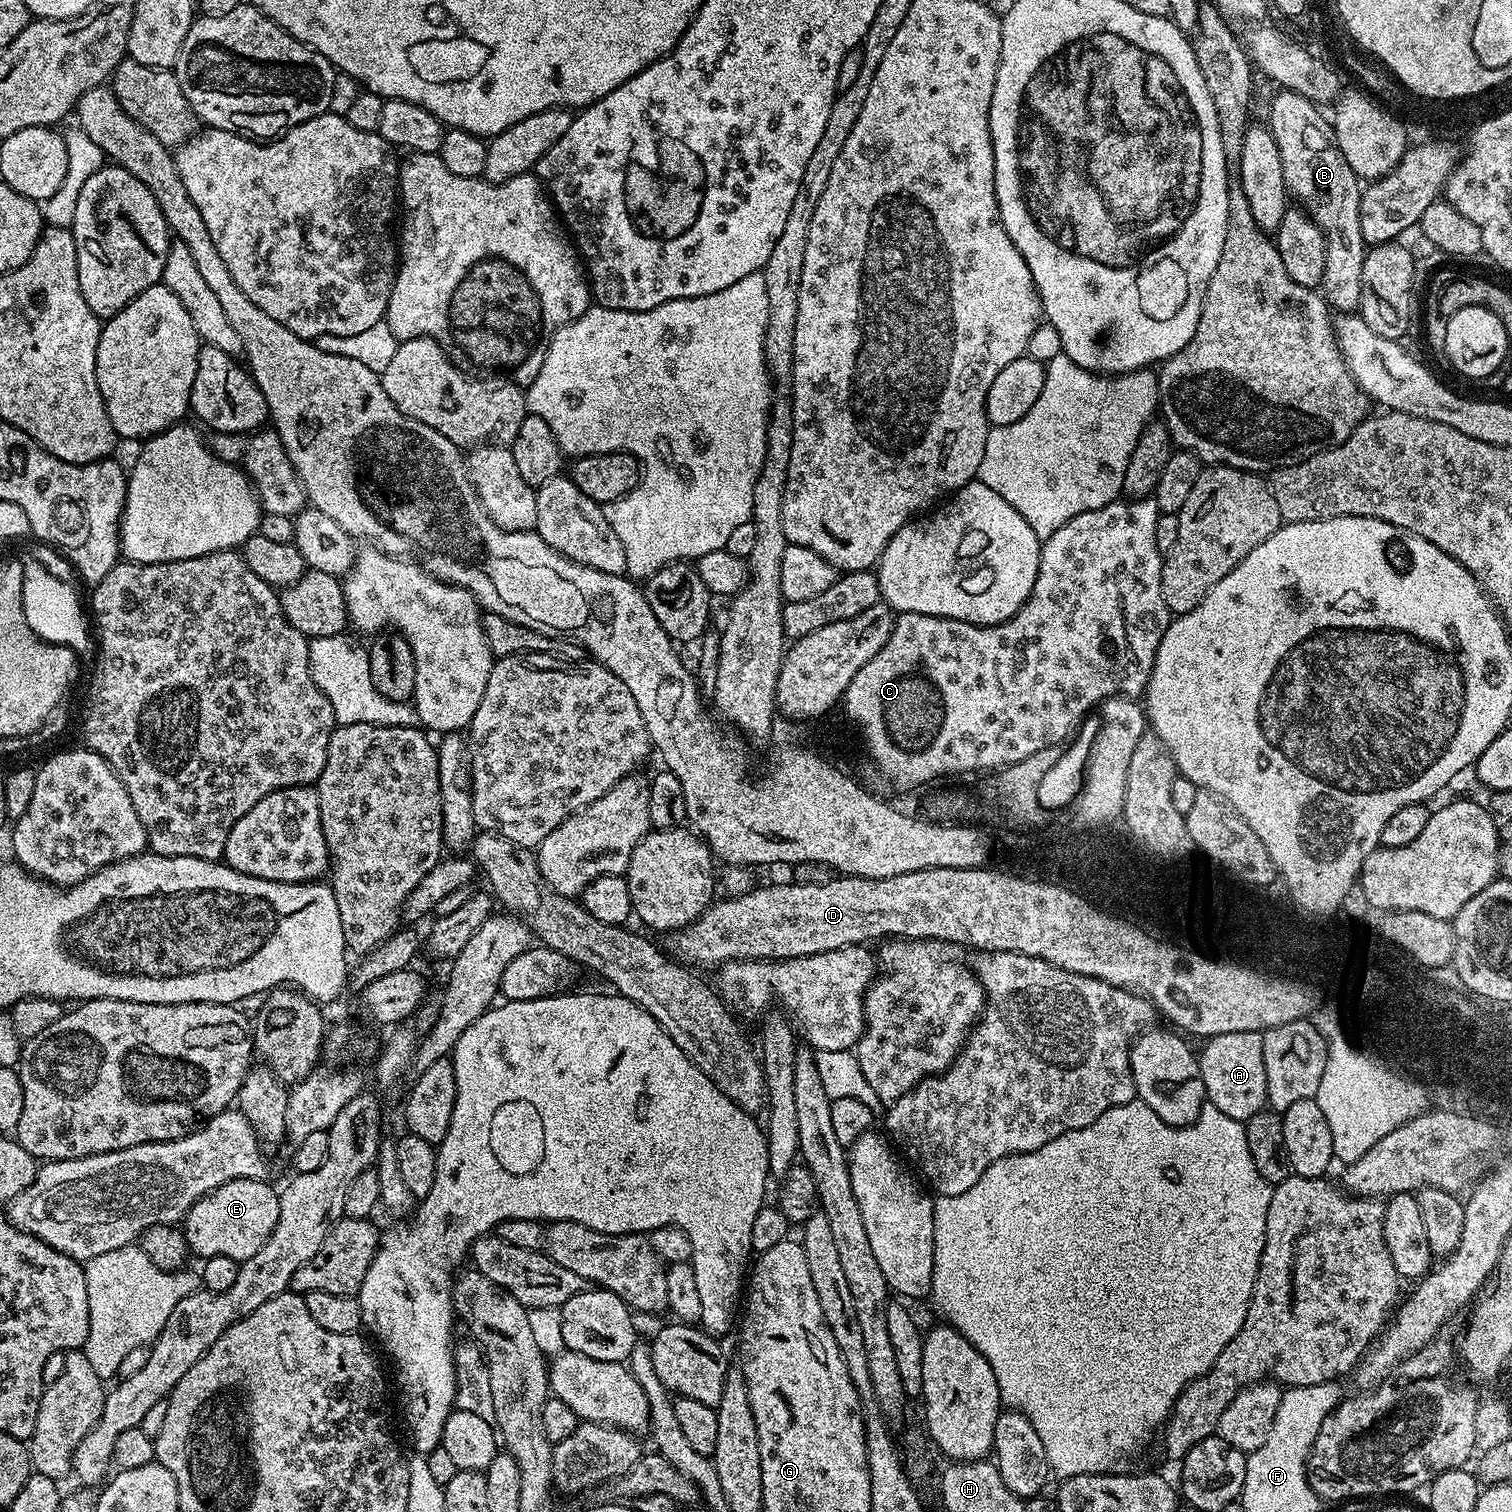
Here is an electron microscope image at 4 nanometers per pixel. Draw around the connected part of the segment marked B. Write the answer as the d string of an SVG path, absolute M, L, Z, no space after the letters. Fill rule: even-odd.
M1287 90L1277 91L1268 110L1267 127L1272 130L1274 142L1278 142L1278 152L1282 154L1282 178L1286 178L1289 197L1299 207L1308 213L1309 218L1324 232L1326 246L1326 270L1322 295L1333 309L1344 314L1352 314L1360 307L1362 298L1362 266L1366 245L1362 238L1360 225L1360 193L1362 181L1350 170L1350 162L1342 158L1342 150L1338 150L1336 132L1332 128L1332 121L1327 115L1323 116L1321 109L1312 104L1302 94Z

